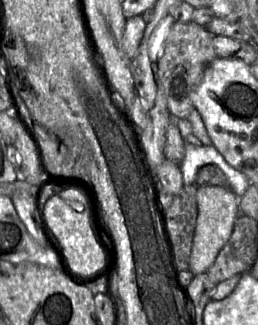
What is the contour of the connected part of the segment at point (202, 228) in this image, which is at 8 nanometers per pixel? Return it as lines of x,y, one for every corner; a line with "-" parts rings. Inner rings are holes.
198,186
196,192
198,216
188,269
194,276
208,271
219,251
229,240
234,222
239,215
239,198
230,188

